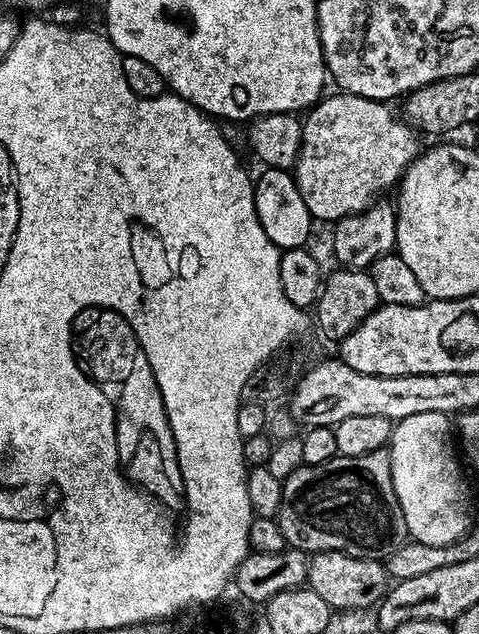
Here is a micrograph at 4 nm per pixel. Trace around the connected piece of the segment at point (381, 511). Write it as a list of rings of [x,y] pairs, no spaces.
[[[384,449],[362,453],[362,457],[337,455],[322,465],[296,465],[288,476],[283,476],[282,501],[275,521],[282,529],[285,544],[305,553],[341,551],[353,555],[355,559],[384,561],[409,538],[398,497],[394,493],[390,457]]]

